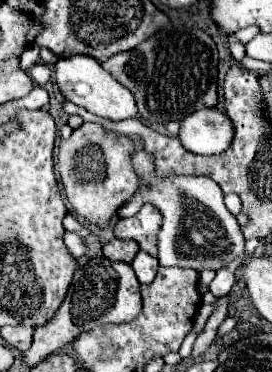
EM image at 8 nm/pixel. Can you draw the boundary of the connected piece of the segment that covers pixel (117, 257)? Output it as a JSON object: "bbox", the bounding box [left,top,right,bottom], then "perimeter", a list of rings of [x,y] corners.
{"bbox":[104,239,138,263],"perimeter":[[[112,239],[110,243],[104,245],[104,257],[112,261],[122,261],[130,263],[136,253],[138,253],[138,243],[136,241],[124,241],[124,239]]]}

